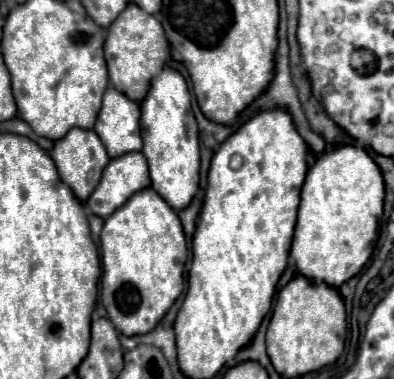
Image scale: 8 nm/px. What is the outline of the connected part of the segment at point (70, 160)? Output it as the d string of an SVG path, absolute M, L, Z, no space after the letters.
M72 128L62 140L58 140L54 144L54 150L50 152L50 156L58 168L60 180L74 192L74 196L82 204L86 204L88 196L96 190L96 184L100 182L102 170L108 166L108 160L110 160L98 134L94 130L82 130L82 128Z

